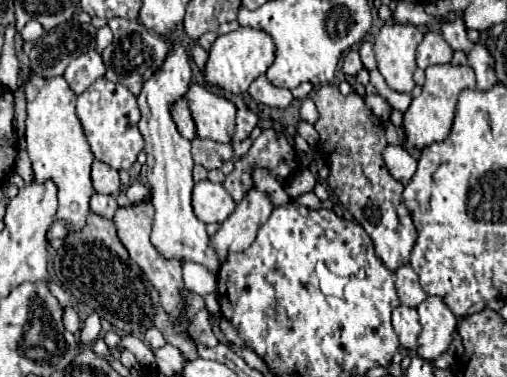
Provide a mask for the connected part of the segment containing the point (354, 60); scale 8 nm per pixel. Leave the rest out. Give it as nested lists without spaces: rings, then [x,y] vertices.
[[[350,49],[350,51],[344,55],[342,71],[344,71],[346,75],[352,75],[352,77],[356,77],[356,75],[362,71],[362,61],[360,61],[360,55],[358,55],[356,49]]]

